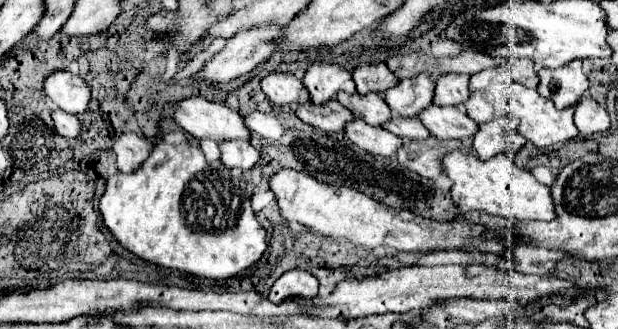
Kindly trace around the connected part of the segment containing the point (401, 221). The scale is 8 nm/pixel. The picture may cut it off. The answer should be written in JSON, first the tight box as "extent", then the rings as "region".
{"extent":[270,171,486,257],"region":[[[278,171],[270,179],[270,189],[274,191],[280,213],[286,221],[296,221],[308,229],[314,229],[320,235],[330,239],[346,239],[354,247],[374,249],[380,245],[388,245],[394,253],[432,253],[432,251],[456,251],[464,255],[484,257],[486,253],[478,249],[480,243],[486,243],[486,227],[484,225],[466,225],[460,221],[430,221],[414,215],[408,209],[392,209],[374,201],[372,197],[352,189],[352,187],[336,187],[326,185],[310,175],[302,175],[298,171]]]}

